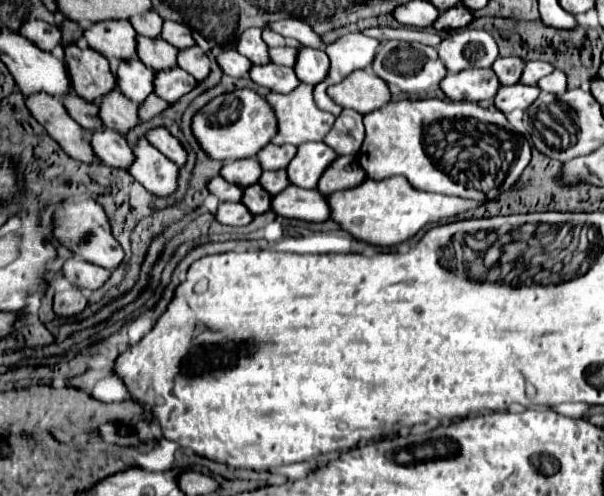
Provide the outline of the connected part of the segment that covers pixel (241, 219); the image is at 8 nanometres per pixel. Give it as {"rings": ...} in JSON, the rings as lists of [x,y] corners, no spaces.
{"rings":[[[223,202],[215,216],[221,224],[229,226],[247,226],[253,222],[253,214],[241,202]]]}

